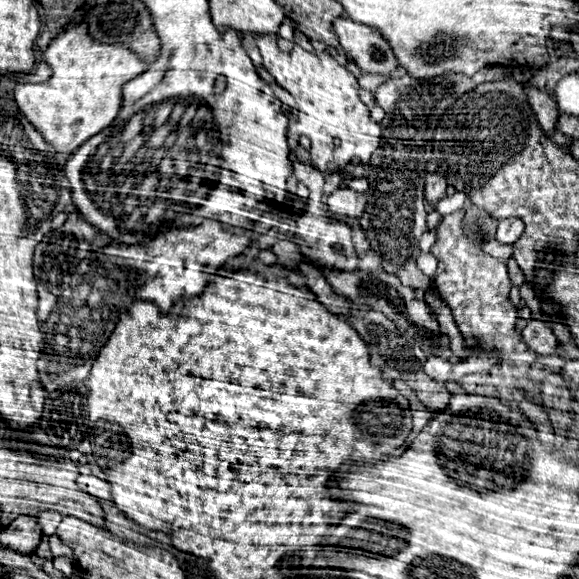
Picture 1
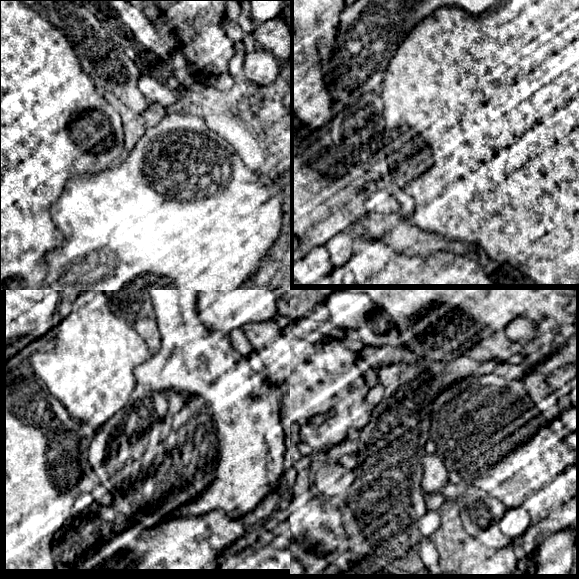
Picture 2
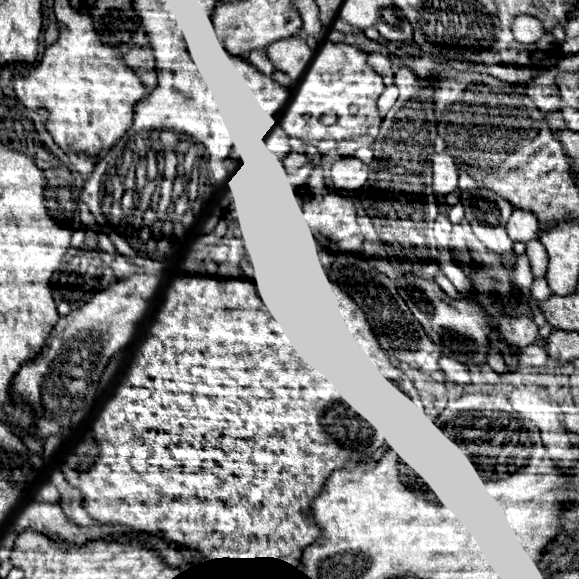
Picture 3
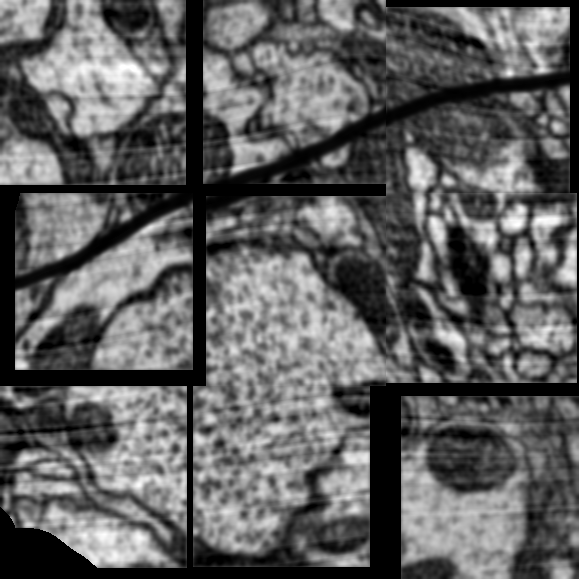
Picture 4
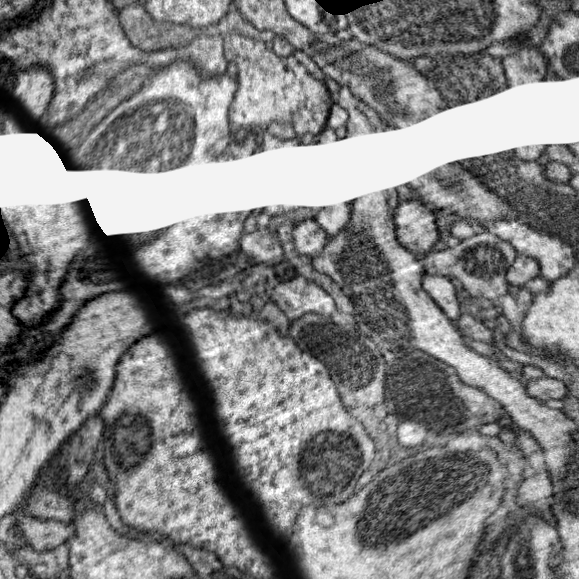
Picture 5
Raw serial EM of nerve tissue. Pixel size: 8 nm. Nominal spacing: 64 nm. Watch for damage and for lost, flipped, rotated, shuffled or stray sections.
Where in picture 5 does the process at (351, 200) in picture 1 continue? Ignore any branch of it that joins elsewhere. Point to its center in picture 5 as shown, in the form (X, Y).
(309, 237)

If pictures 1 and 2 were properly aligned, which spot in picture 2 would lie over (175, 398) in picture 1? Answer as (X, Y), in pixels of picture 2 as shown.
(488, 101)

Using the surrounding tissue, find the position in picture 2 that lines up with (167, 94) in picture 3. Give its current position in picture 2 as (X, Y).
(173, 357)

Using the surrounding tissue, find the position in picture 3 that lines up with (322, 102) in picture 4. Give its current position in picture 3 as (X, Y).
(327, 93)

